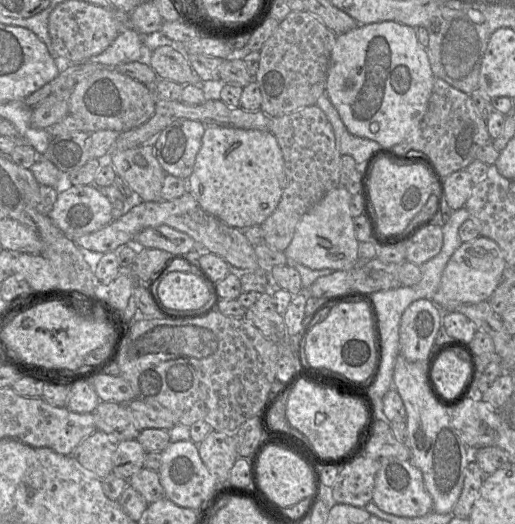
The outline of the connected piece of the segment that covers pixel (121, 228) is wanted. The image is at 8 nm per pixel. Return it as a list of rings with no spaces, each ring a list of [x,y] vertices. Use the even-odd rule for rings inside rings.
[[[186,191],[182,196],[173,200],[143,201],[133,206],[120,218],[112,220],[112,222],[103,228],[79,237],[69,238],[79,247],[104,254],[106,252],[118,251],[124,245],[132,243],[135,236],[142,230],[160,225],[167,225],[188,234],[195,240],[202,251],[220,256],[233,270],[238,270],[238,272],[253,272],[261,268],[254,251],[254,246],[249,243],[243,232],[238,228],[228,226],[205,212],[189,191]]]

